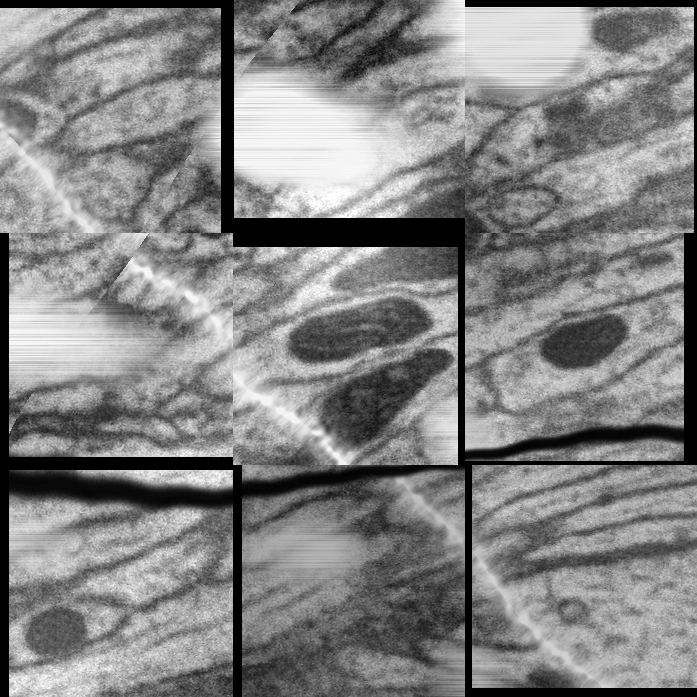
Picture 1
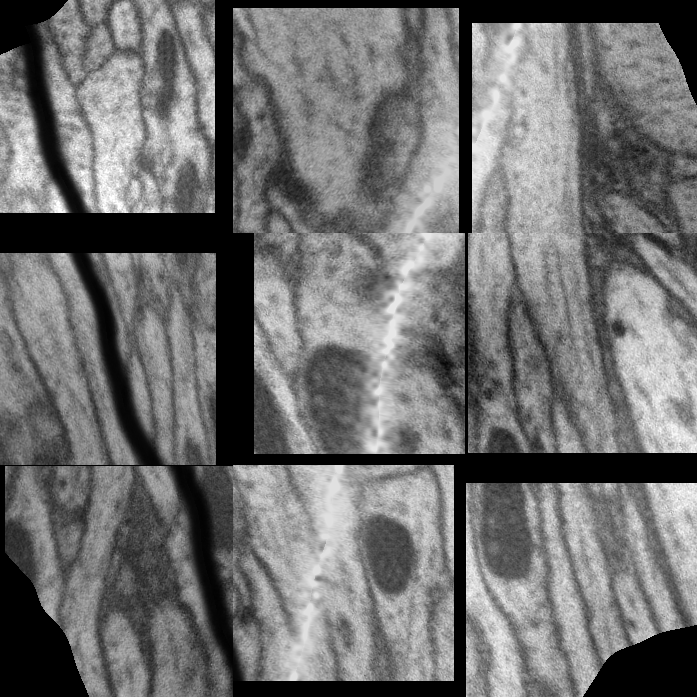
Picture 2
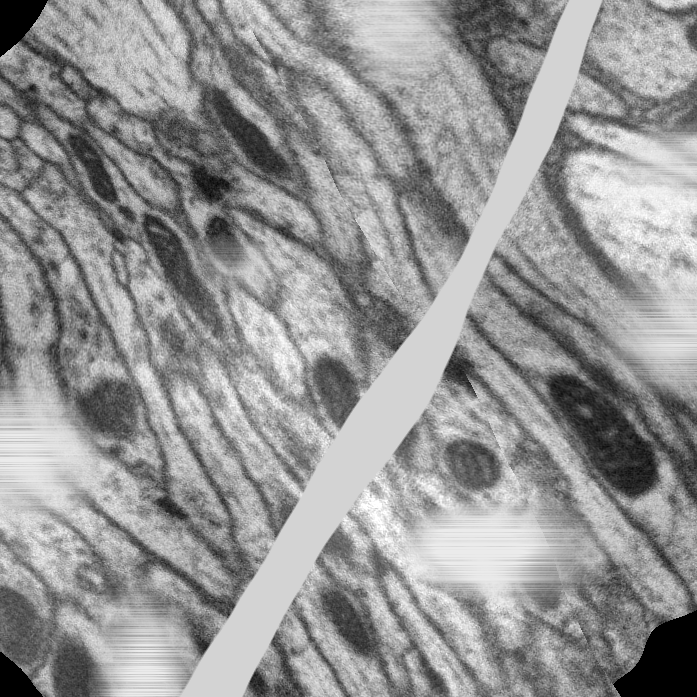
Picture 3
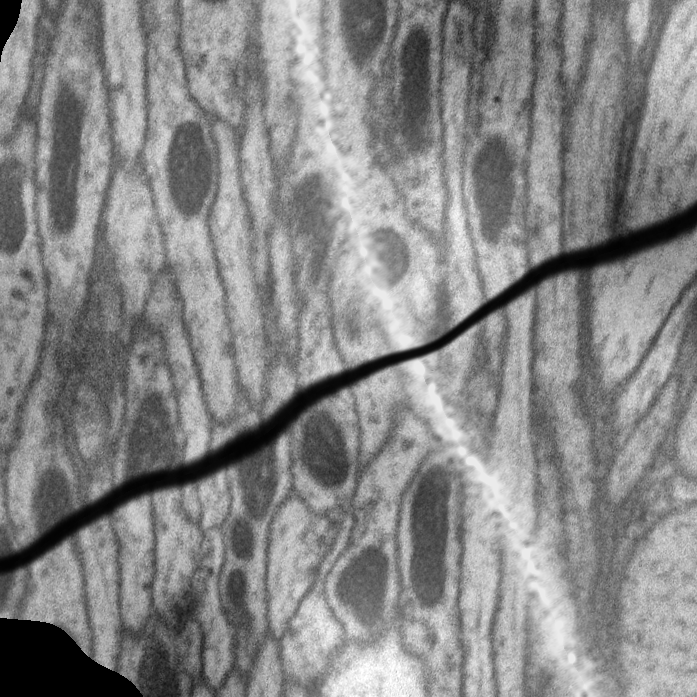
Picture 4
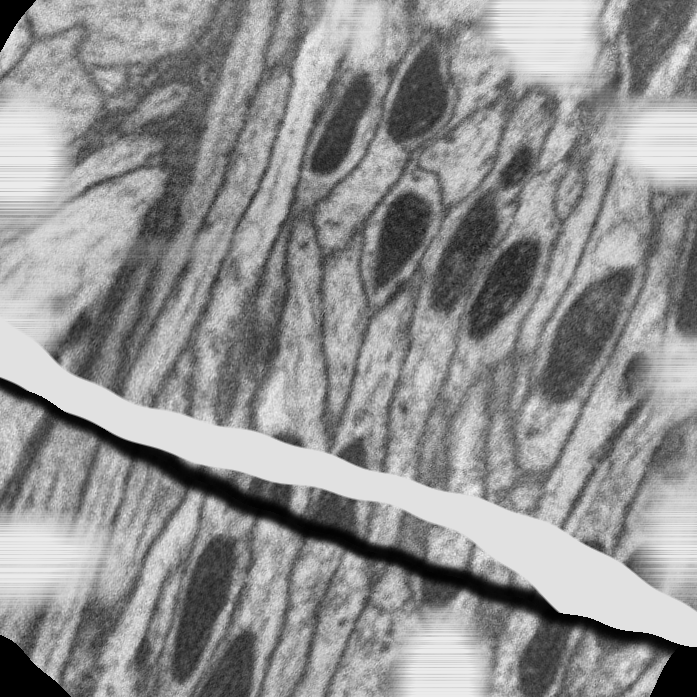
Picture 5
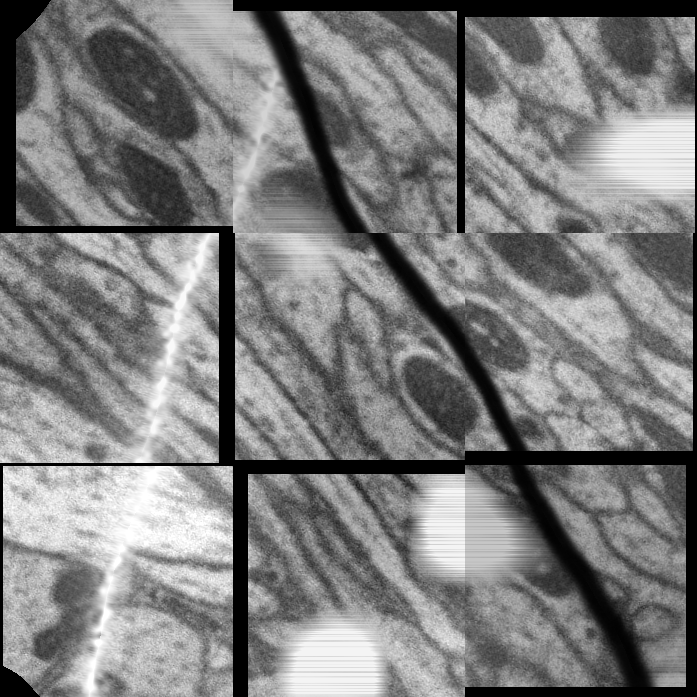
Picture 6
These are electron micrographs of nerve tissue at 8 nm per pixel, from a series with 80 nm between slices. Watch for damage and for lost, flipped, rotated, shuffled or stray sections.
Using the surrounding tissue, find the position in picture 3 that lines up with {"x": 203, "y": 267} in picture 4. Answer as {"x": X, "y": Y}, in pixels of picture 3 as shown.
{"x": 259, "y": 513}

